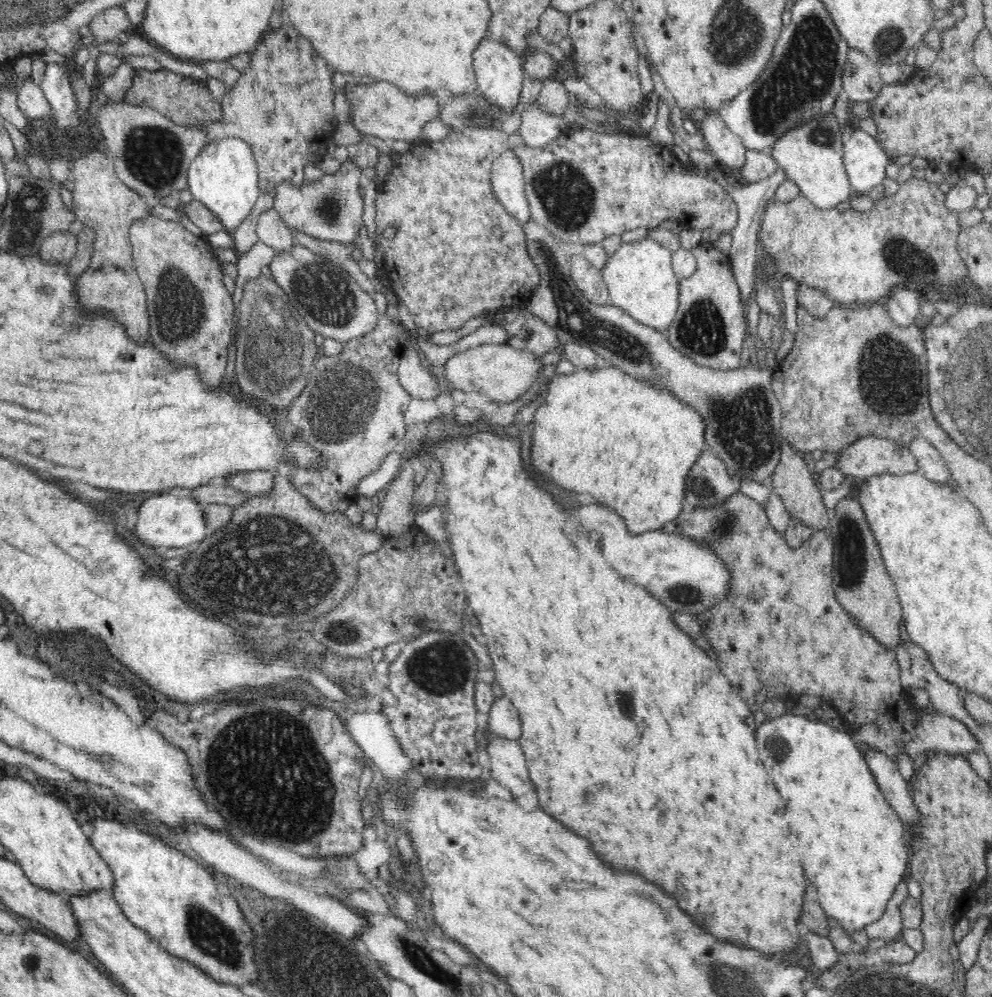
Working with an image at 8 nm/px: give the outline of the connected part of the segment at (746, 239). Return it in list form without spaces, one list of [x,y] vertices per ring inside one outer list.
[[[778,168],[771,177],[759,180],[749,185],[738,186],[728,184],[727,191],[734,199],[738,207],[737,225],[731,230],[732,243],[728,253],[730,265],[736,283],[740,287],[740,299],[747,307],[752,308],[752,298],[754,291],[754,264],[761,258],[761,249],[759,244],[759,230],[764,214],[765,205],[773,199],[776,188],[786,180],[784,169]]]

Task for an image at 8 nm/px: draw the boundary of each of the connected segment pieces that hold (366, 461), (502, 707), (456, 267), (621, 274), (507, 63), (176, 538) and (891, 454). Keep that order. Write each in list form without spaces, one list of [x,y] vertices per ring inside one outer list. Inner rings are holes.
[[[386,314],[380,316],[380,322],[368,334],[344,343],[340,356],[321,354],[308,372],[308,384],[305,384],[301,395],[292,402],[286,424],[282,426],[284,441],[289,443],[296,435],[300,435],[308,445],[318,449],[322,464],[314,471],[313,468],[300,468],[286,460],[284,464],[290,469],[288,480],[323,513],[333,513],[336,510],[344,512],[347,504],[356,502],[356,488],[361,480],[378,471],[382,460],[401,447],[406,434],[405,414],[411,398],[410,393],[401,386],[398,368],[406,352],[408,340],[408,331],[397,317],[388,317]]]
[[[503,695],[494,698],[488,714],[489,730],[492,735],[508,740],[519,740],[521,734],[520,717],[508,697]]]
[[[483,123],[478,127],[462,127],[460,130],[452,130],[440,142],[425,140],[422,146],[416,146],[414,150],[410,150],[408,156],[400,155],[400,158],[397,158],[394,162],[389,180],[386,180],[384,184],[377,188],[377,196],[375,198],[375,232],[378,237],[378,243],[384,251],[383,266],[380,271],[383,272],[384,278],[390,284],[391,290],[408,307],[415,324],[426,330],[426,332],[429,332],[430,335],[434,334],[434,332],[442,332],[442,330],[460,330],[470,318],[480,316],[484,312],[492,316],[496,312],[508,310],[515,305],[525,305],[532,297],[533,290],[540,282],[539,270],[529,257],[526,248],[527,244],[525,243],[525,232],[521,224],[512,215],[508,215],[508,211],[502,207],[502,203],[494,197],[494,193],[490,189],[492,188],[492,183],[490,183],[492,162],[494,162],[495,158],[498,158],[509,150],[508,137],[509,134],[506,132]],[[390,226],[397,228],[395,236],[385,238],[384,230],[390,228]]]
[[[650,237],[622,244],[601,270],[610,304],[624,309],[640,323],[666,333],[678,310],[680,294],[680,277],[672,268],[672,254],[673,251]]]
[[[487,35],[474,50],[472,64],[476,75],[477,90],[479,94],[482,94],[484,101],[494,104],[506,112],[514,112],[520,102],[520,92],[522,92],[522,84],[525,79],[522,70],[523,59],[507,44],[498,42]]]
[[[172,492],[147,498],[142,501],[135,524],[136,536],[142,544],[153,548],[190,548],[202,542],[209,534],[204,519],[204,505],[182,493]]]
[[[864,436],[836,451],[841,455],[834,467],[858,481],[882,474],[904,475],[920,470],[908,446],[884,437]]]

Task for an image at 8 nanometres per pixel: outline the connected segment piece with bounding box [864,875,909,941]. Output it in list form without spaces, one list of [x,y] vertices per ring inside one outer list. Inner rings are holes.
[[[905,875],[898,884],[892,899],[886,904],[882,918],[864,928],[870,939],[883,938],[892,941],[900,936],[903,928],[900,904],[909,898],[908,877],[909,875]]]

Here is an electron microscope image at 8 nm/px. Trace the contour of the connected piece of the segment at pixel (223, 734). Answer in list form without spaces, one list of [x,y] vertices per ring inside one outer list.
[[[266,692],[266,696],[262,696],[262,698],[253,696],[250,702],[242,706],[238,706],[233,699],[228,700],[228,702],[220,704],[220,708],[214,714],[208,714],[208,716],[201,715],[198,719],[193,720],[189,718],[190,722],[188,724],[180,724],[178,719],[170,716],[170,714],[156,712],[152,716],[150,725],[160,732],[172,746],[177,746],[187,756],[187,761],[191,766],[195,788],[199,790],[201,797],[212,808],[220,808],[218,811],[220,813],[224,812],[222,815],[224,817],[228,816],[228,822],[231,822],[231,825],[236,826],[237,829],[244,828],[244,832],[252,832],[252,836],[260,836],[260,840],[268,843],[272,842],[276,848],[286,848],[290,852],[298,852],[301,856],[306,856],[314,860],[320,857],[330,858],[334,856],[347,857],[354,855],[364,846],[362,844],[362,833],[367,827],[362,817],[360,799],[358,799],[359,776],[362,773],[362,769],[368,765],[369,760],[367,756],[357,746],[354,740],[352,740],[341,718],[334,711],[331,711],[330,708],[326,708],[324,705],[312,707],[312,704],[308,703],[302,695],[299,697],[294,695],[292,697],[292,695],[284,693],[283,695],[286,695],[284,698],[268,698],[268,694],[270,692]]]

